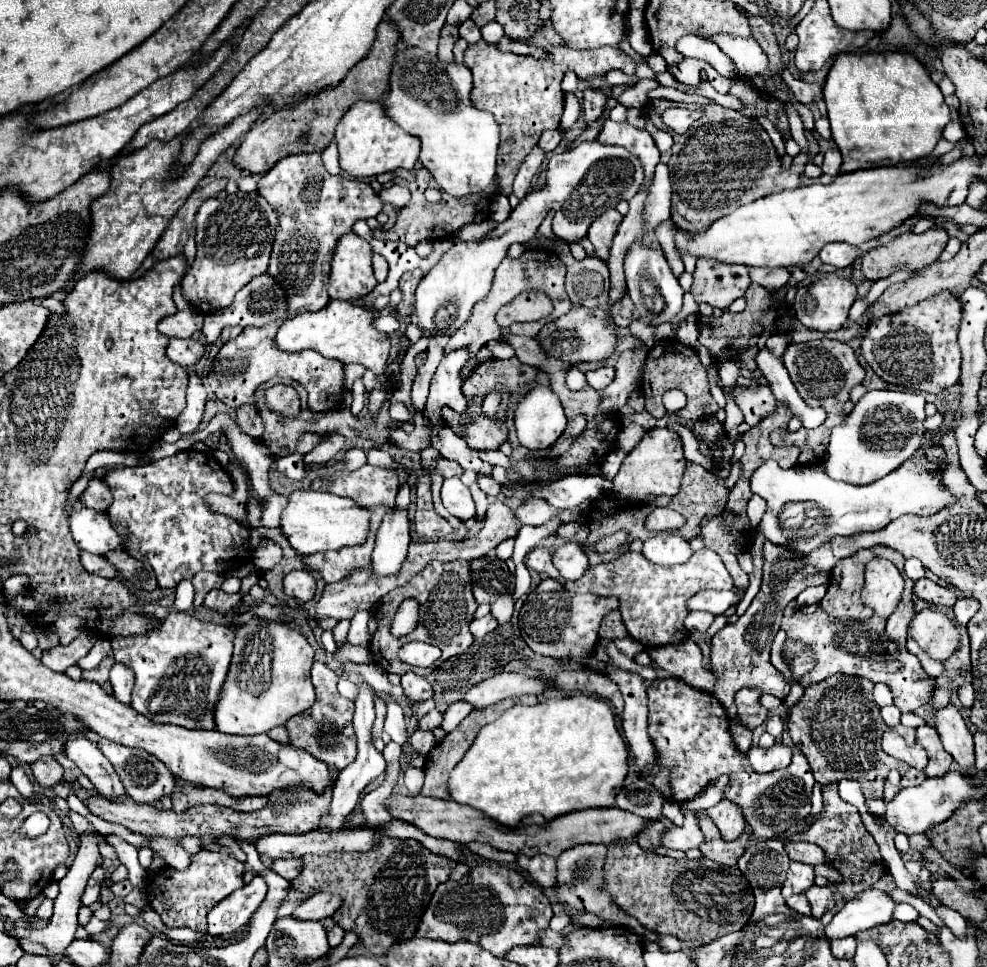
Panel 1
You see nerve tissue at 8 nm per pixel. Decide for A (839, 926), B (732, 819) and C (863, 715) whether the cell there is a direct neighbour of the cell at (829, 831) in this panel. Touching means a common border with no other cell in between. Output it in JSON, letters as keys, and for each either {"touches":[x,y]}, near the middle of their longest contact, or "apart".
{"A":{"touches":[858,893]},"B":"apart","C":{"touches":[830,781]}}

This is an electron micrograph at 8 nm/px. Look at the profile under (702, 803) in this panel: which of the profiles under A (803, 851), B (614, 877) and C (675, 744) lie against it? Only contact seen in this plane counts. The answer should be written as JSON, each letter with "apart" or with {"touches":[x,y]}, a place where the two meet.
{"A":"apart","B":"apart","C":{"touches":[711,785]}}

